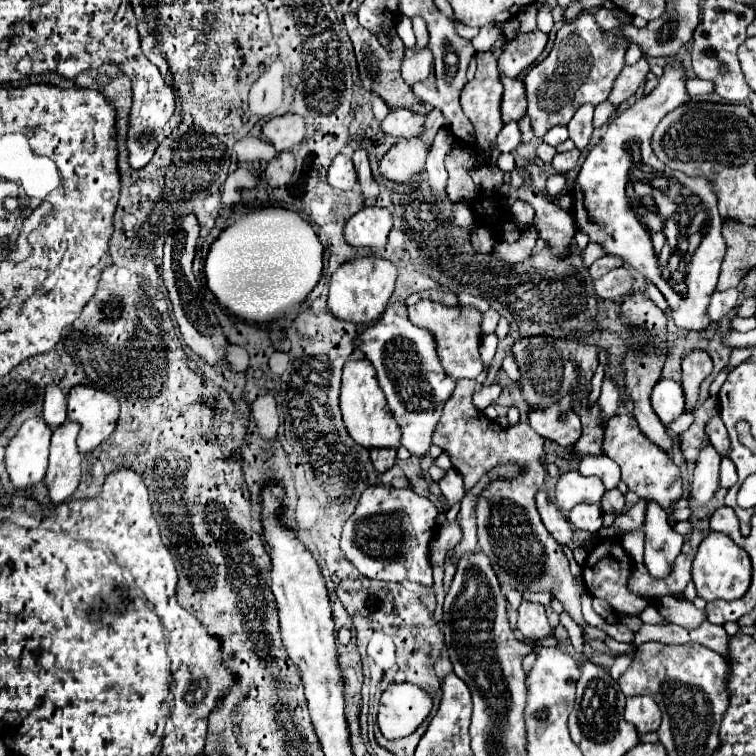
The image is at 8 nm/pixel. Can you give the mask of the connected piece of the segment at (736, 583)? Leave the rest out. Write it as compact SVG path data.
M709 532L699 544L693 560L693 582L697 586L697 594L707 600L739 600L749 590L751 584L751 558L749 554L737 546L731 538L719 532Z

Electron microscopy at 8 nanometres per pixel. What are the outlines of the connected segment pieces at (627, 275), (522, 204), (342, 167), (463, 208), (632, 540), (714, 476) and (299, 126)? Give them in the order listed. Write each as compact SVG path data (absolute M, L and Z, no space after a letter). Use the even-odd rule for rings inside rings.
M615 268L603 278L595 280L595 292L601 294L601 298L619 298L631 294L633 282L635 280L627 268Z
M515 200L513 206L511 206L511 214L513 218L517 220L519 226L531 226L533 224L533 216L535 216L535 210L529 202L525 200Z
M337 154L335 160L331 162L329 170L327 170L327 182L333 188L339 188L339 190L351 190L353 184L357 182L351 158L347 158L343 154Z
M467 202L453 204L453 224L457 228L463 228L463 230L471 230L473 228L475 220L473 220L473 214L471 214Z
M641 528L623 534L621 544L623 544L625 552L633 558L635 564L639 564L643 560L643 530Z
M705 446L697 458L697 466L693 472L689 506L703 506L719 488L719 462L721 456L713 446Z
M289 112L265 122L261 128L261 136L267 138L277 152L291 150L305 136L305 122L301 116Z

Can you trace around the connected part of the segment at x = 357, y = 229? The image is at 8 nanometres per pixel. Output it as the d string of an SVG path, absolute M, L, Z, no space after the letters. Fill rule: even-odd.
M363 208L347 220L343 236L349 246L355 248L385 248L391 230L391 214L385 208Z

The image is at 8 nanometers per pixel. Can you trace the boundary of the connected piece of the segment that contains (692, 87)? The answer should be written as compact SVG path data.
M689 78L689 80L687 80L687 92L689 92L691 96L707 94L707 92L713 92L713 84L707 82L707 80L701 80L701 78Z

